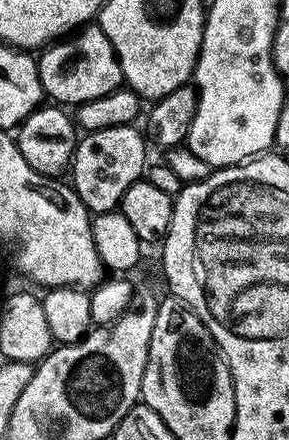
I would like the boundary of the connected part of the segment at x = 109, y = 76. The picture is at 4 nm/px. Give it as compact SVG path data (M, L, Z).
M88 24L78 32L50 43L38 55L37 61L44 95L52 103L67 108L78 108L82 102L109 96L109 92L124 85L121 64L113 52L113 44L109 44L109 36L101 32L98 24Z

